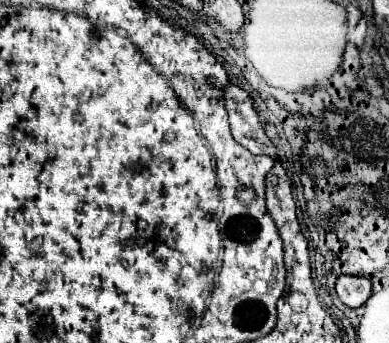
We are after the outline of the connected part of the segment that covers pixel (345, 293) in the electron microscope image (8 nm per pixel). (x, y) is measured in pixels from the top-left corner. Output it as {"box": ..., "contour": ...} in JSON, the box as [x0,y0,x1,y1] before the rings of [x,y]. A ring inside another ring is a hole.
{"box":[337,274,371,308],"contour":[[[343,274],[337,278],[337,296],[349,308],[359,308],[371,296],[371,282],[361,276]]]}

